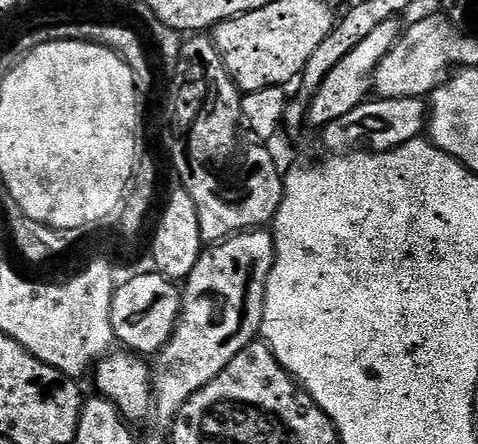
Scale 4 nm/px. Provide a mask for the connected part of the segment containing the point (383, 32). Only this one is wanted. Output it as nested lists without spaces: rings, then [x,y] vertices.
[[[399,18],[386,20],[375,29],[359,45],[356,45],[324,79],[314,98],[308,106],[307,122],[322,129],[325,125],[349,114],[371,94],[373,90],[372,76],[376,72],[377,65],[396,46],[403,34],[403,26]]]

